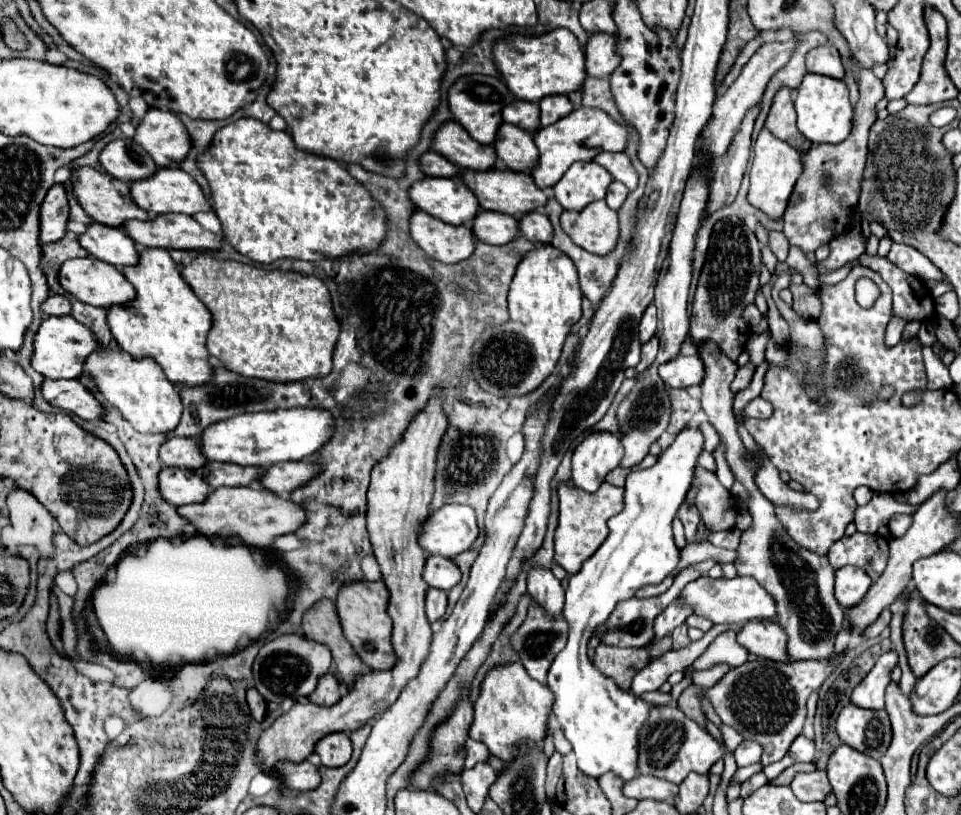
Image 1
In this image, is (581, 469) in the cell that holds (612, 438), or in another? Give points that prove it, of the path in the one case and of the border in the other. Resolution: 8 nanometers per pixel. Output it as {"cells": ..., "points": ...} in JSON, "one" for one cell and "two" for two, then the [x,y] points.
{"cells":"one","points":[[599,455],[584,471]]}

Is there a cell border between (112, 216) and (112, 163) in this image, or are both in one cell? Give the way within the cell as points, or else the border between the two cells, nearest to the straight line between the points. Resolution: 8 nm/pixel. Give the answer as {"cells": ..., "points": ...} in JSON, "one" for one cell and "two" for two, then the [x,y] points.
{"cells":"two","points":[[99,168],[101,170],[104,170],[106,173],[113,175],[114,177],[116,177],[116,179],[120,179],[120,181],[125,181],[129,184]]}

